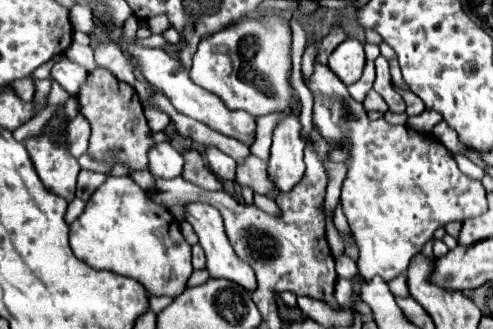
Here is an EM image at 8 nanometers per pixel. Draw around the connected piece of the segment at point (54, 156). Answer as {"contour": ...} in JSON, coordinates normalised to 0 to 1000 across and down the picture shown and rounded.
{"contour":[[[89,383],[89,413],[53,426],[53,450],[89,565],[110,590],[146,608],[154,584],[154,535],[162,523],[162,505],[154,480],[146,480],[130,450],[114,450],[105,438],[101,413],[122,395],[126,383]]]}

